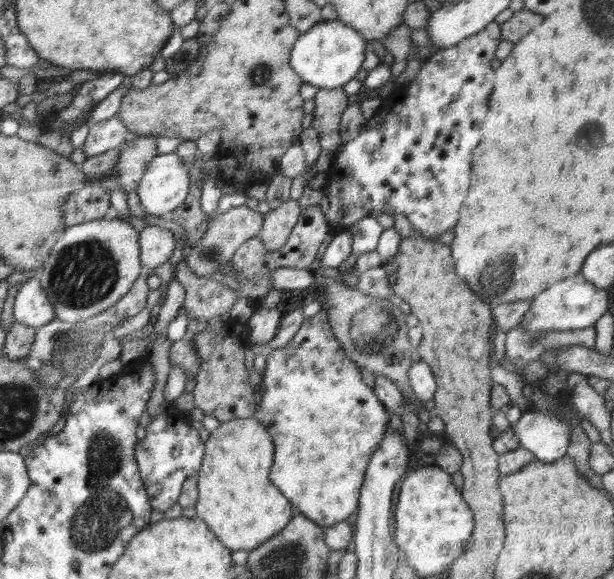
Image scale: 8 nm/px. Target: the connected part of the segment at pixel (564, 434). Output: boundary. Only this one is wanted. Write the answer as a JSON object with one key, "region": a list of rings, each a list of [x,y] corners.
{"region":[[[524,409],[511,428],[521,447],[533,452],[537,460],[553,463],[567,454],[571,424],[566,415]]]}

